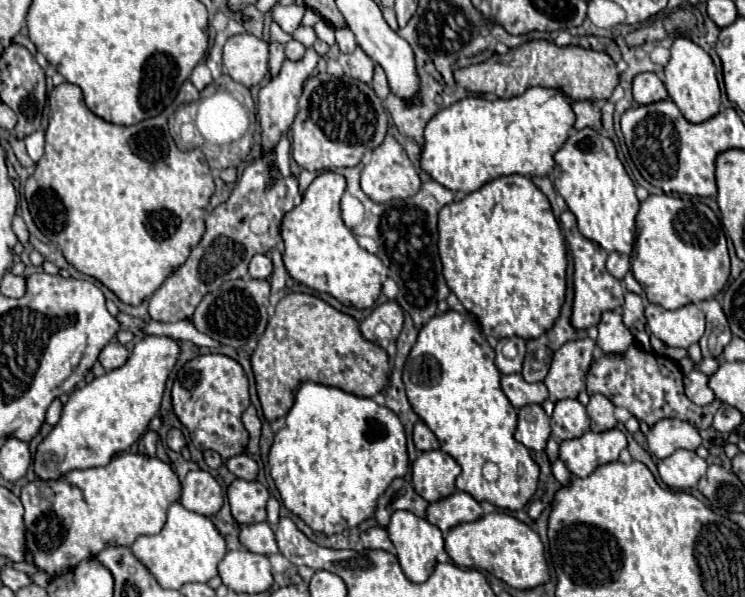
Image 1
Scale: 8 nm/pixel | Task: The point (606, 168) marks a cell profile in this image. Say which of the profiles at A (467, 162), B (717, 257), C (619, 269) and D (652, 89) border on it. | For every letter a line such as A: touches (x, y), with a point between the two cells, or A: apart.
A: touches (558, 150)
B: touches (634, 228)
C: touches (620, 252)
D: apart

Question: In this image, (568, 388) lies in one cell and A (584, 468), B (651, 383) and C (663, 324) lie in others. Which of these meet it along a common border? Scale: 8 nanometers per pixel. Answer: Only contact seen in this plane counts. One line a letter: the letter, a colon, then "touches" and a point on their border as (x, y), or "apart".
A: apart
B: touches (586, 375)
C: apart

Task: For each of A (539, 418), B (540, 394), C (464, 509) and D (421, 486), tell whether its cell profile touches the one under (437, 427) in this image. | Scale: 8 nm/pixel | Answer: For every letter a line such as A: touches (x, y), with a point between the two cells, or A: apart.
A: touches (515, 431)
B: touches (505, 394)
C: touches (469, 494)
D: touches (455, 462)

